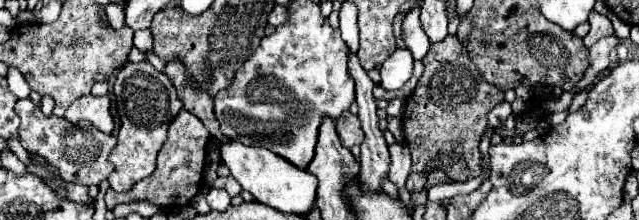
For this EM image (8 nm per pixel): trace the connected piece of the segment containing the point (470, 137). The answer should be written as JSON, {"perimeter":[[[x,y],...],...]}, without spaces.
{"perimeter":[[[447,36],[445,40],[431,44],[427,56],[423,58],[425,64],[425,72],[417,82],[415,92],[407,98],[407,108],[403,112],[403,134],[407,140],[407,146],[411,150],[413,156],[413,172],[423,172],[423,168],[427,166],[427,162],[431,158],[435,158],[437,152],[449,154],[451,158],[455,158],[455,162],[449,168],[443,168],[453,180],[469,180],[479,176],[481,168],[479,168],[479,140],[483,134],[483,128],[487,126],[487,114],[499,104],[503,102],[503,92],[499,88],[493,88],[493,84],[485,84],[485,80],[481,80],[481,74],[477,72],[477,68],[473,68],[473,62],[469,60],[469,52],[465,52],[465,46],[461,44],[461,40],[457,40],[457,36]]]}

